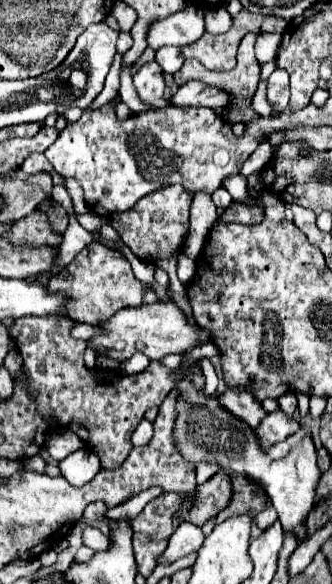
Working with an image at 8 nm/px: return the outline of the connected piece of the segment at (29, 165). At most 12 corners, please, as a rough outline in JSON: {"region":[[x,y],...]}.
{"region":[[32,153],[21,169],[27,174],[51,172],[44,153]]}

